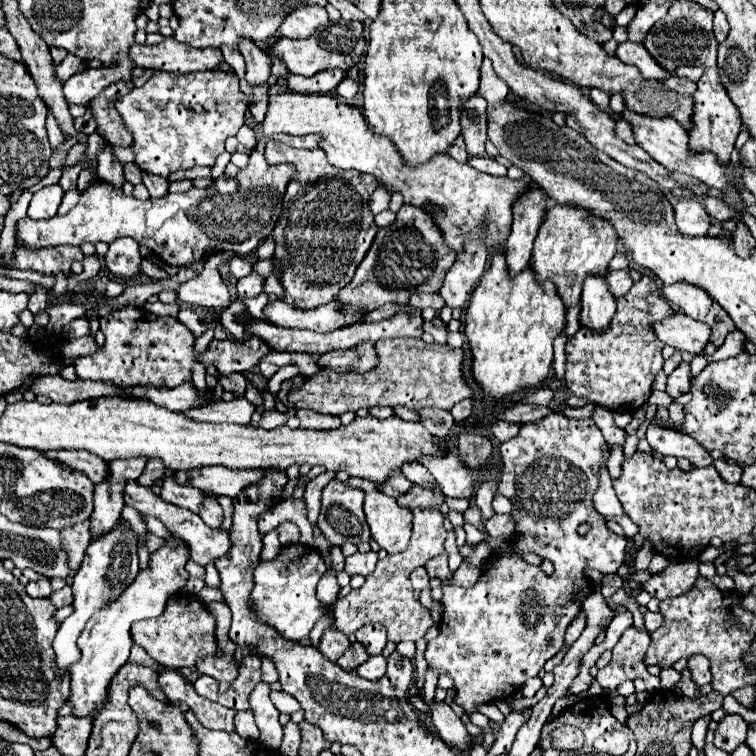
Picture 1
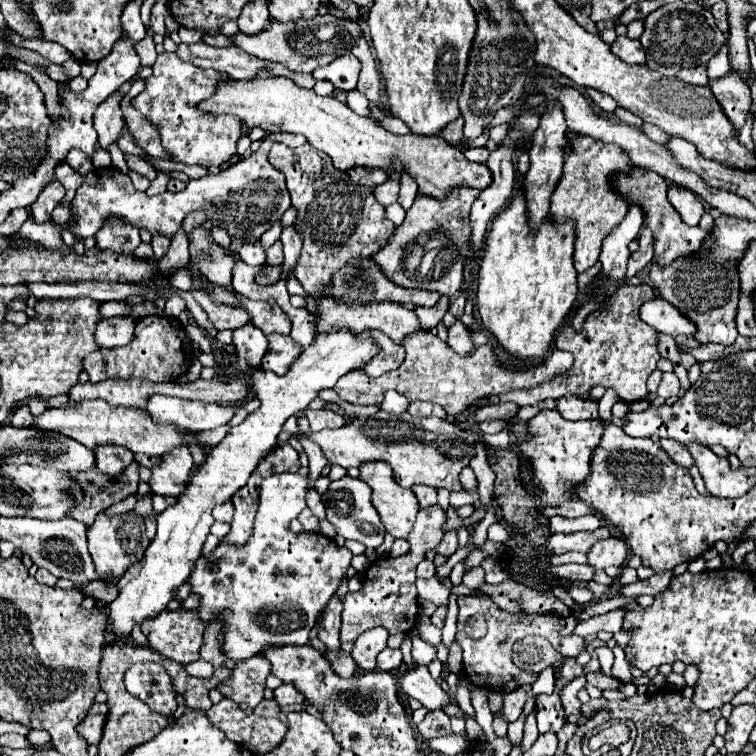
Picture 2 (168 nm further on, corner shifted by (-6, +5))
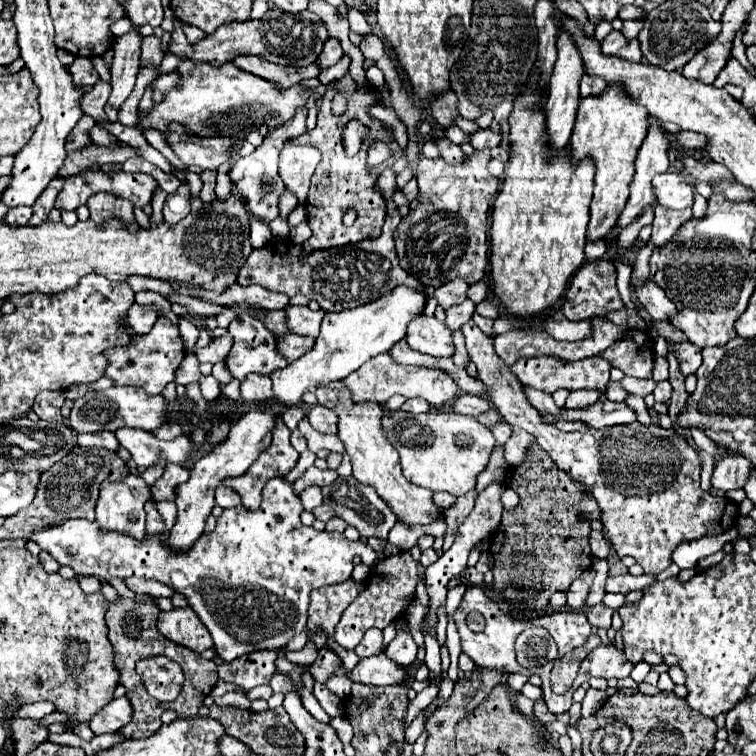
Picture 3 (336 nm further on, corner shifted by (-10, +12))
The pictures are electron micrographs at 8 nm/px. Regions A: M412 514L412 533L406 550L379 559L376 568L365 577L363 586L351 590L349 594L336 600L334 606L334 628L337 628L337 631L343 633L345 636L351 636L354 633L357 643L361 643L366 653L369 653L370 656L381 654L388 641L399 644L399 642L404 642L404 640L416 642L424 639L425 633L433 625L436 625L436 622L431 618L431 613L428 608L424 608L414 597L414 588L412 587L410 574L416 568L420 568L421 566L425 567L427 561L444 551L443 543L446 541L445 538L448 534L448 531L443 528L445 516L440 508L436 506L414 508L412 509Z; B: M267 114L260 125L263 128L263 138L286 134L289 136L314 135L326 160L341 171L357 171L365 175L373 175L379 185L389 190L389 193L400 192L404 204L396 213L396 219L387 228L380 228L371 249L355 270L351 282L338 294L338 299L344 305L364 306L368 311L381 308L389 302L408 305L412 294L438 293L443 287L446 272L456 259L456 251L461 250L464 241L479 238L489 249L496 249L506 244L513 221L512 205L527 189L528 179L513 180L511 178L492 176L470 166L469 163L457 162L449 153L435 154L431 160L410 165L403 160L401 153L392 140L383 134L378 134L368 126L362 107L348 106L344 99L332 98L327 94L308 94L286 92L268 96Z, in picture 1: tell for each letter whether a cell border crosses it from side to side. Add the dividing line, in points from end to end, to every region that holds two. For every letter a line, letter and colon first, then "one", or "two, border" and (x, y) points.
A: two, border (353, 632), (368, 623), (377, 622), (385, 629), (388, 640)
B: two, border (404, 204), (416, 205), (426, 211), (440, 230), (444, 241), (455, 251)

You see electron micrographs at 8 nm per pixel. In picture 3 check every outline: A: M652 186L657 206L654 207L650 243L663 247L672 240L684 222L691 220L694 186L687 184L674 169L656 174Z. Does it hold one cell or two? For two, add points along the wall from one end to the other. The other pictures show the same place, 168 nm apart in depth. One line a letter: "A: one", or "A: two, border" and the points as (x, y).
A: two, border (657, 206), (675, 208), (677, 210), (690, 207)

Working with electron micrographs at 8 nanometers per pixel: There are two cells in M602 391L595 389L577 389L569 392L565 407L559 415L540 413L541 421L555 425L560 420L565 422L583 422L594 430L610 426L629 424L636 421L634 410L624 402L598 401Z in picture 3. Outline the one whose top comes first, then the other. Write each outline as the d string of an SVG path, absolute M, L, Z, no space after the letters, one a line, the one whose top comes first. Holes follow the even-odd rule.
M577 389L569 392L565 400L565 408L567 409L582 409L592 407L596 404L601 396L602 391L595 389Z
M606 399L597 401L592 407L582 409L560 408L559 415L540 413L541 421L546 424L555 425L560 420L565 422L583 422L585 426L594 430L601 430L610 426L629 424L636 421L634 410L629 408L624 402L610 402Z

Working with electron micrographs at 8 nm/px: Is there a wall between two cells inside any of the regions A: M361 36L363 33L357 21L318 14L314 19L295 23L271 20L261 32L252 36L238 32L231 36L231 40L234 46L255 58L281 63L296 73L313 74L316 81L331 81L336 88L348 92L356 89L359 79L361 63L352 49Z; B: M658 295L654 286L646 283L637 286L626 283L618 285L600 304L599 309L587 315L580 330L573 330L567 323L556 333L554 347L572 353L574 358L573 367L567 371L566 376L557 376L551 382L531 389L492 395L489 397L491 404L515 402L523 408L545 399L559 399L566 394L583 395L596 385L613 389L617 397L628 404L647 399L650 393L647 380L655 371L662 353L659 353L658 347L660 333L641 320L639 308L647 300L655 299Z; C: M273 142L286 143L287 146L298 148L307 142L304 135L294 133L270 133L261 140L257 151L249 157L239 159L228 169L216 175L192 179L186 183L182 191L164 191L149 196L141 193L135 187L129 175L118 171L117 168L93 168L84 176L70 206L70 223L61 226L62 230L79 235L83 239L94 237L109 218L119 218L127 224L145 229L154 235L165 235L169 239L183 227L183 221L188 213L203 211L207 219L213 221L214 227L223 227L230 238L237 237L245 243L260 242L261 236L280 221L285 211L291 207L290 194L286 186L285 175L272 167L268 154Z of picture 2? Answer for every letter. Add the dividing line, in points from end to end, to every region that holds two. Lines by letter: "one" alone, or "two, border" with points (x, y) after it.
A: two, border (351, 52), (337, 56), (331, 62), (318, 66), (311, 73)
B: one
C: one

